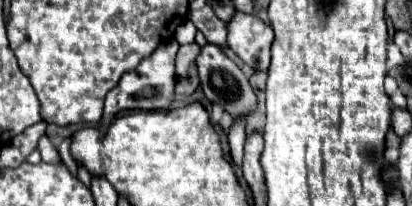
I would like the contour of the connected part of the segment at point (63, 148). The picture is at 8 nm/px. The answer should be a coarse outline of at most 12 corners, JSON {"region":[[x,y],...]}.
{"region":[[70,138],[58,144],[58,154],[72,174],[78,164],[70,156]]}

